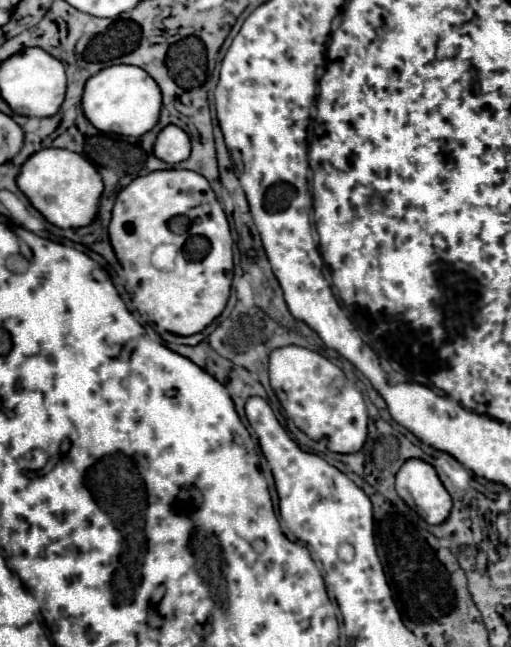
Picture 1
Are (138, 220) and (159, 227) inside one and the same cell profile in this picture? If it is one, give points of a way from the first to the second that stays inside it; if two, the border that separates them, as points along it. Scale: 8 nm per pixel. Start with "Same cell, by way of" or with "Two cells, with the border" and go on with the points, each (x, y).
Same cell, by way of (148, 223)

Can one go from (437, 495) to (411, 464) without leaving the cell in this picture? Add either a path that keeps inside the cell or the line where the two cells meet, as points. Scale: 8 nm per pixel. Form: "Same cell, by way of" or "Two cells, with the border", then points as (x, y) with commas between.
Same cell, by way of (422, 482)

